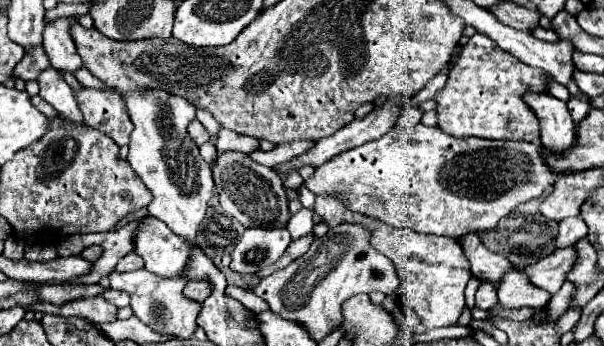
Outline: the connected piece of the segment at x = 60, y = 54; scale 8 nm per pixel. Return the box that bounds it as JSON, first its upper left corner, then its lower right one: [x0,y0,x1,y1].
[44,17,82,73]

